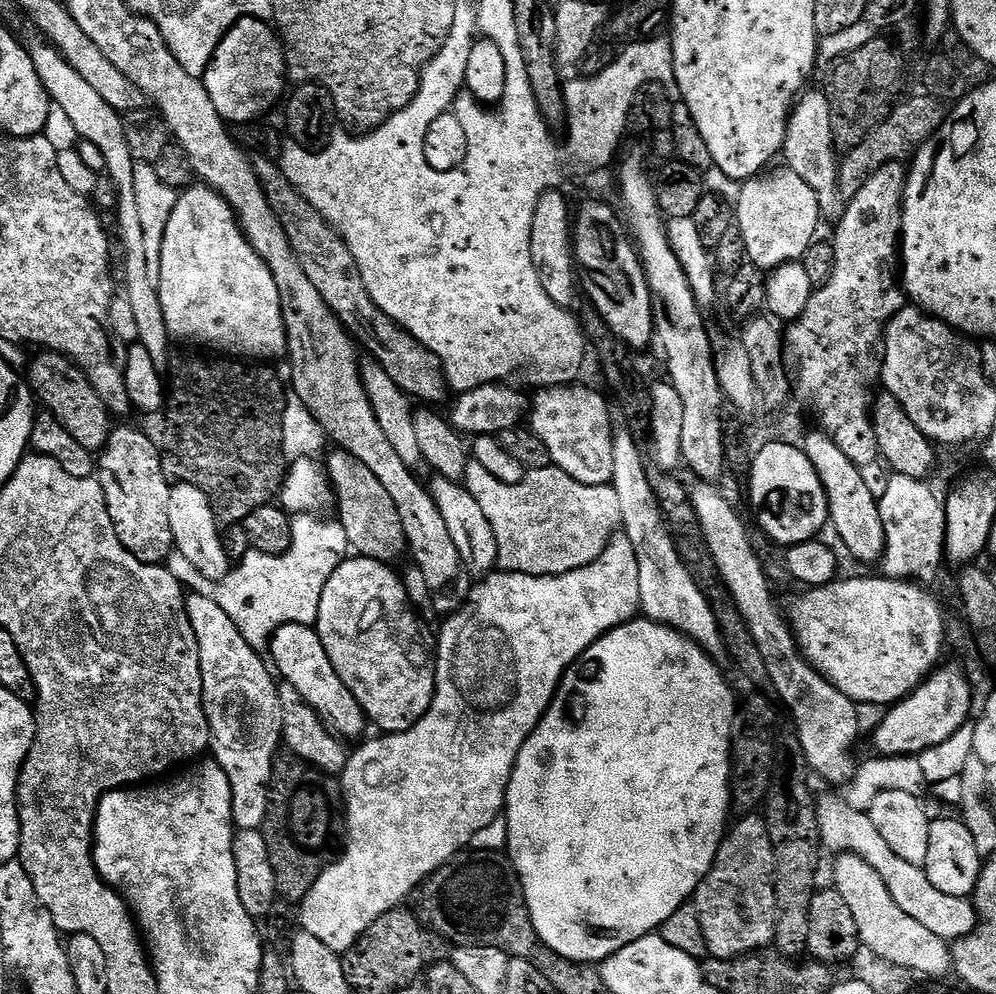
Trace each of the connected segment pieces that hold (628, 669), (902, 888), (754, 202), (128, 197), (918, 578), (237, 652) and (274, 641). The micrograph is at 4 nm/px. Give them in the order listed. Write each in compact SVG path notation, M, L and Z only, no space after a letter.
M647 618L629 620L628 623L618 626L613 632L608 632L602 639L598 642L594 642L586 649L578 661L580 673L577 674L576 681L573 682L572 689L569 690L568 696L564 696L564 694L557 695L556 699L552 701L552 704L548 708L546 715L540 719L540 724L534 730L534 734L530 734L530 738L522 746L522 750L518 754L516 765L512 771L512 777L508 783L508 798L506 801L508 848L506 847L506 855L508 859L512 861L512 865L515 866L516 872L520 876L520 881L522 882L524 893L526 894L526 906L530 910L530 918L534 922L534 930L538 934L540 941L542 941L548 949L556 953L556 955L566 958L567 960L572 960L576 964L590 964L596 966L608 960L614 954L618 954L618 950L630 946L630 942L638 942L638 938L653 935L653 933L659 930L666 922L666 918L670 918L670 914L674 914L674 910L678 910L683 904L689 903L689 901L695 897L696 888L702 883L706 878L706 874L712 868L714 858L720 849L720 843L723 842L730 827L728 812L731 813L733 811L732 745L734 743L734 729L737 727L736 712L738 716L736 696L732 693L732 688L728 685L727 678L716 669L715 663L717 664L717 661L705 652L698 643L693 641L692 637L683 634L676 628L668 627L665 624L658 624Z
M839 795L820 796L816 808L821 845L827 851L829 848L832 854L861 856L882 878L894 902L898 902L901 910L910 914L914 922L922 922L922 926L926 926L930 934L938 934L938 938L942 938L945 942L961 940L974 931L978 923L975 903L962 896L942 894L942 890L938 890L938 886L930 882L930 878L925 874L921 865L911 864L905 862L903 858L898 858L898 854L890 850L886 838L878 834L878 826L874 826L867 812L854 810Z
M786 166L775 168L743 181L739 185L740 197L734 200L734 224L738 232L740 228L747 259L765 270L803 261L822 223L818 194L810 182Z
M48 42L41 43L29 43L27 50L34 62L34 70L38 70L38 78L42 78L42 86L48 91L49 101L65 111L66 118L70 118L73 133L80 140L94 142L102 158L106 158L106 174L118 190L114 219L120 227L120 240L124 243L124 284L128 287L126 295L138 321L138 342L146 346L150 358L154 358L154 366L161 370L167 369L170 363L170 337L166 318L162 314L159 287L154 283L154 277L146 266L146 237L142 234L138 197L134 194L134 174L138 161L130 154L130 146L126 142L124 116L94 91L94 86L90 86L90 82L86 82L86 78L82 78L82 74L78 74L78 70L74 70L74 66L66 62L66 58L62 58L56 47Z
M893 475L892 484L884 488L879 497L880 513L886 534L883 575L932 586L940 567L945 567L944 539L946 538L946 514L941 497L932 493L931 483Z
M192 594L186 603L203 666L204 713L211 732L210 750L230 779L233 827L261 829L268 813L273 766L283 739L279 683L274 680L267 661L262 660L263 655L246 642L226 610L211 595Z
M287 624L282 626L271 638L271 652L270 660L275 671L280 676L284 675L283 679L302 694L304 701L320 715L320 721L335 736L339 736L345 742L353 742L352 740L359 741L365 735L363 732L366 717L362 706L348 683L341 678L338 670L330 662L330 658L326 654L326 646L322 646L322 638L316 633L313 625Z

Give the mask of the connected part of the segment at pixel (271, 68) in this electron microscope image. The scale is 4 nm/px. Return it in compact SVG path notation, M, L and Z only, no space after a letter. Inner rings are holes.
M254 16L239 20L222 38L202 78L210 94L210 102L214 102L214 110L218 110L220 117L229 125L243 126L259 121L263 117L260 115L270 111L276 99L285 95L284 46L279 35L268 27L265 21Z

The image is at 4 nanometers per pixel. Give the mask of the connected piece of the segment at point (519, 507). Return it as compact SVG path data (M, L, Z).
M469 463L463 481L467 490L478 498L478 506L494 530L500 550L499 567L505 572L527 576L561 576L592 564L605 552L606 546L623 527L622 502L611 485L586 484L570 478L561 468L533 468L520 484L507 484L494 478L486 466Z

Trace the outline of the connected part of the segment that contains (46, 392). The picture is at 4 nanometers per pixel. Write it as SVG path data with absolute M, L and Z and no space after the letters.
M40 350L37 353L28 372L26 371L26 379L35 399L39 403L41 400L44 403L43 407L51 412L54 418L58 418L62 426L66 426L66 431L69 432L70 438L74 438L74 442L86 446L86 450L90 453L99 453L108 444L114 420L108 407L102 402L98 390L94 390L84 371L67 356L47 350Z

